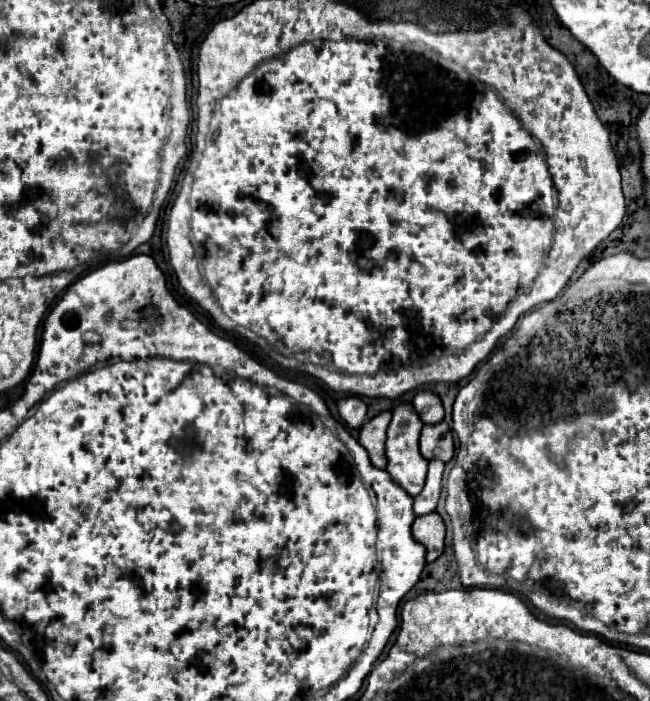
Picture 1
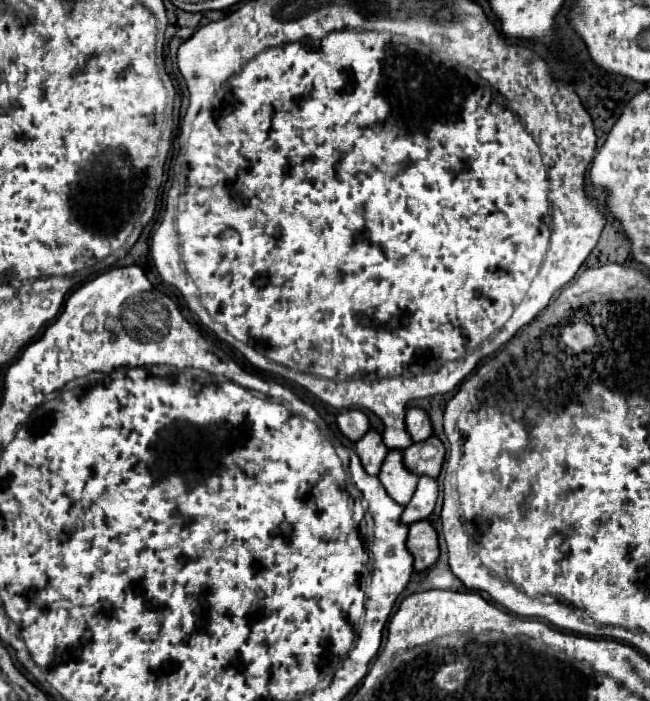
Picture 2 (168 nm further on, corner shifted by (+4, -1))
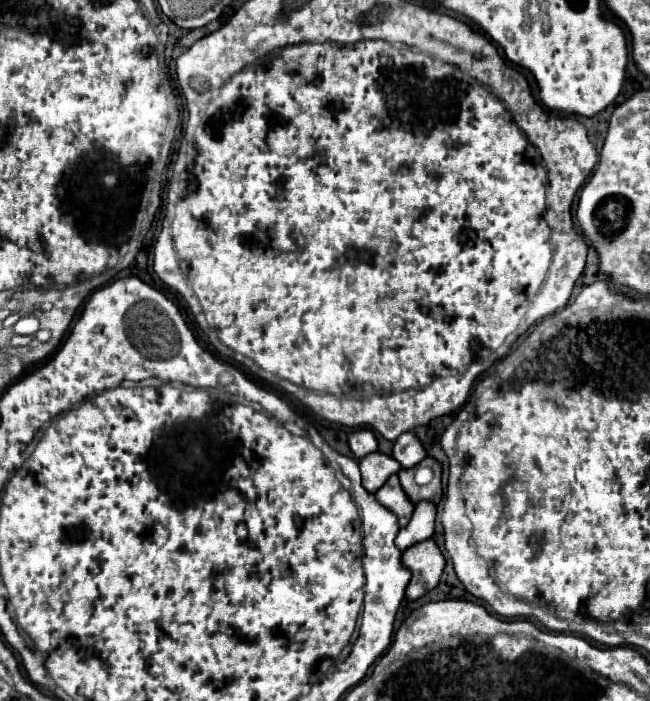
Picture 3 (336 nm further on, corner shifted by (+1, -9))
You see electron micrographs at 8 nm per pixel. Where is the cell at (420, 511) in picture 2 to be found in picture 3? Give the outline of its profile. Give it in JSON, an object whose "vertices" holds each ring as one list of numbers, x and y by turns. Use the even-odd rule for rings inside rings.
{"vertices":[[421,501,415,505,415,513,407,527,399,529,395,545,403,551,419,541,433,537,433,523,435,523,435,505,429,501]]}

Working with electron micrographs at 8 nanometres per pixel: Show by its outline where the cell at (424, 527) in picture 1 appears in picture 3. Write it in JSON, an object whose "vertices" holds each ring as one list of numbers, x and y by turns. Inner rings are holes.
{"vertices":[[433,539,421,541,421,543,413,545,411,549,405,549,401,561,413,575,407,585,407,591,405,591,407,601,417,601,427,591,431,591,439,585,439,579,441,579,441,573,445,567,445,559]]}

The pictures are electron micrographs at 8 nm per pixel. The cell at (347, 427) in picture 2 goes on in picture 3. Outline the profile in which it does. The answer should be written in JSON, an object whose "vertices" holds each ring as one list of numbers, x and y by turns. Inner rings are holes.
{"vertices":[[359,429,349,435,349,447,357,459,363,459,367,453,377,451,377,439,369,429]]}

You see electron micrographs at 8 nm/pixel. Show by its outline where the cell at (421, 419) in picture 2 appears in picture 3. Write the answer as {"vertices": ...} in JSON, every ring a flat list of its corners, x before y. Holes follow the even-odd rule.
{"vertices":[[409,431,409,433,403,433,403,435,395,441,393,459,399,461,399,465,401,465,403,469,409,469,409,467,415,467,417,463,421,463,421,461,425,459,425,449,423,449,421,441]]}

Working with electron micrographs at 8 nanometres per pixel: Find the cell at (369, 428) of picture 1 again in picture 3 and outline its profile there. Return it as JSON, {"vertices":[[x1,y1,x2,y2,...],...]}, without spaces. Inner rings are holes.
{"vertices":[[371,453,365,459,359,459,359,471,363,479,363,487,369,493,375,493,391,475,399,473,401,465,383,453]]}

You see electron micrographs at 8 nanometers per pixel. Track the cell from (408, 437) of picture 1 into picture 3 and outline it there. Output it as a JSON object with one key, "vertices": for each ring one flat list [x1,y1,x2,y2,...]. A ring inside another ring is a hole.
{"vertices":[[397,475,389,477,389,481,375,493,375,499,387,507,391,513,397,515,397,521,399,521,399,527,405,527,413,515,413,509,415,505,409,501,409,497,405,497,401,485,399,485,399,479]]}

